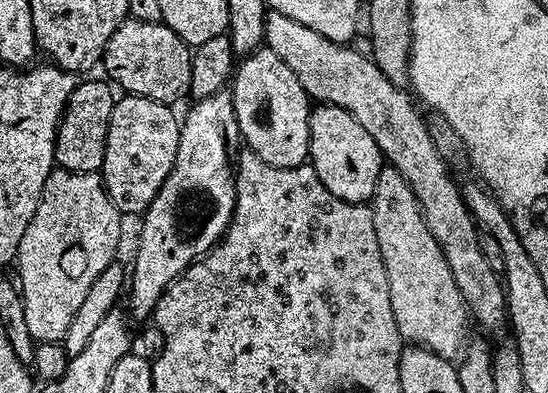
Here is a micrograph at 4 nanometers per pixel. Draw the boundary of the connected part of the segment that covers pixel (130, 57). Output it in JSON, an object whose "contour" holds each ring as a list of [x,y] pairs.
{"contour":[[[128,17],[113,33],[113,37],[109,37],[103,50],[101,67],[107,70],[106,78],[120,92],[175,105],[191,89],[191,52],[189,44],[173,33],[166,23],[137,21]]]}

